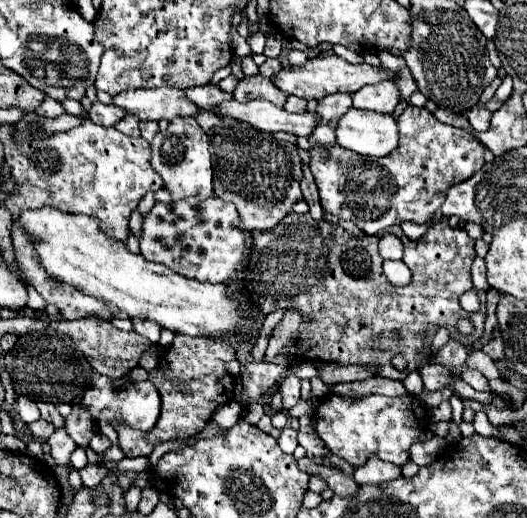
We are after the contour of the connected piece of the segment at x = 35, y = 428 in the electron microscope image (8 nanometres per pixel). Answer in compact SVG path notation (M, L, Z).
M39 419L39 421L35 421L35 423L31 423L29 425L29 429L31 429L31 433L35 435L35 437L39 437L39 439L49 439L51 435L53 435L53 425L51 423L47 423L45 419Z

